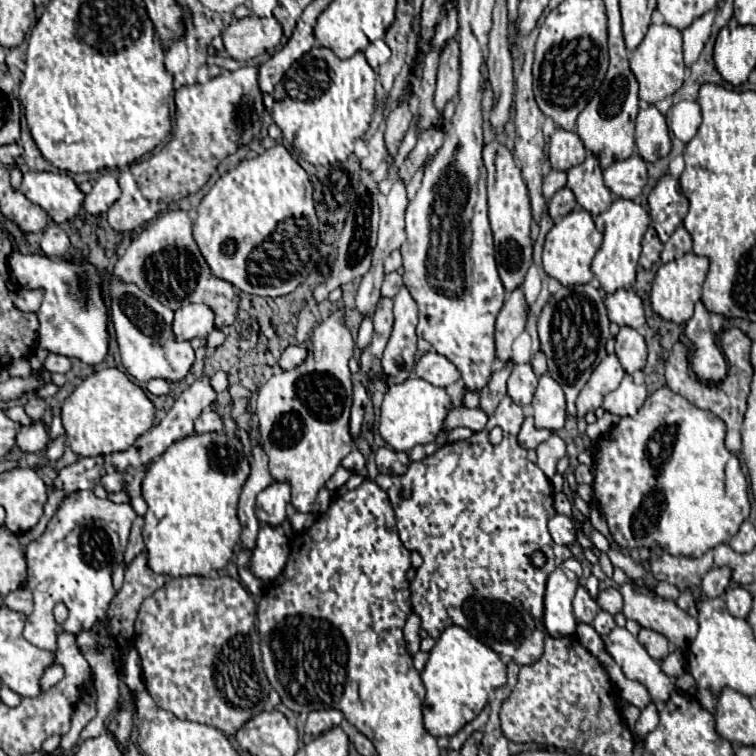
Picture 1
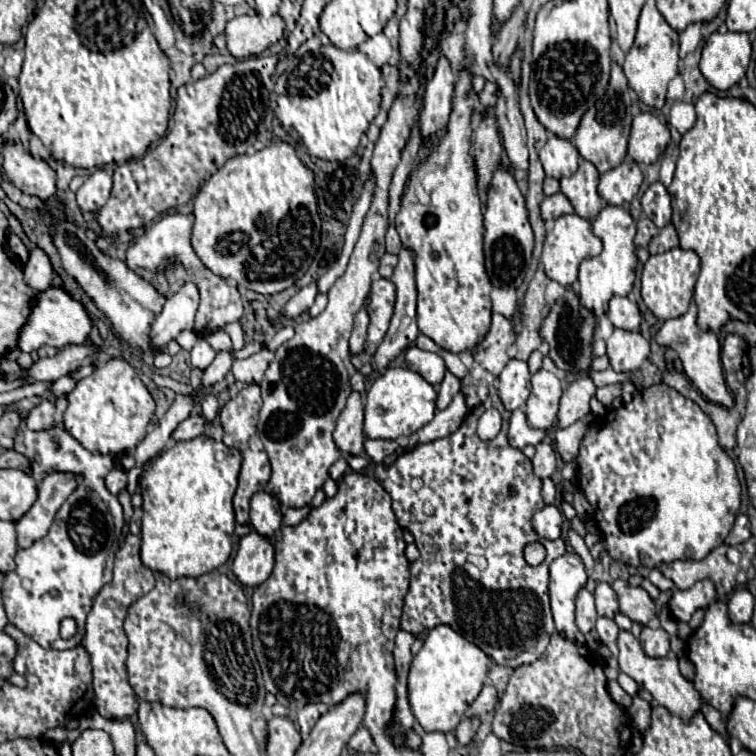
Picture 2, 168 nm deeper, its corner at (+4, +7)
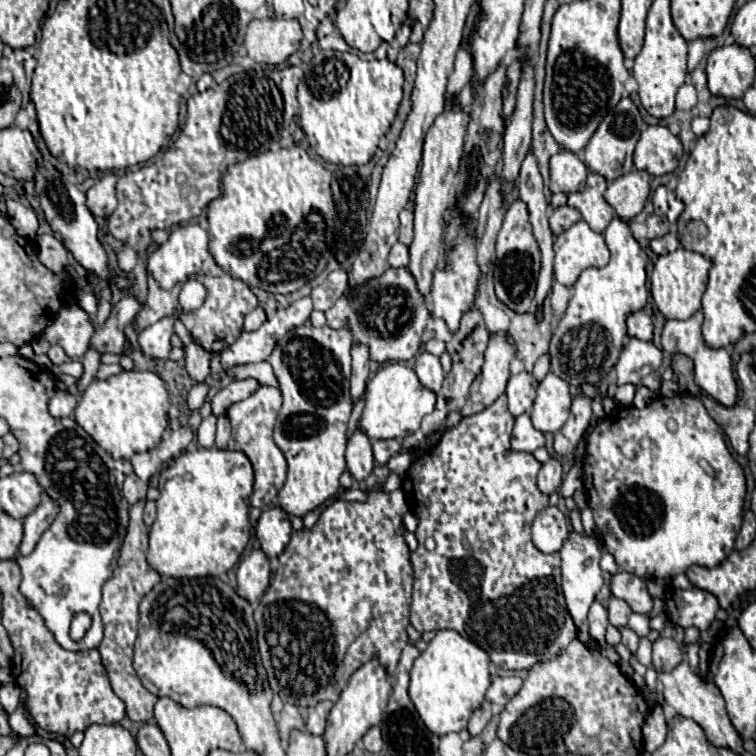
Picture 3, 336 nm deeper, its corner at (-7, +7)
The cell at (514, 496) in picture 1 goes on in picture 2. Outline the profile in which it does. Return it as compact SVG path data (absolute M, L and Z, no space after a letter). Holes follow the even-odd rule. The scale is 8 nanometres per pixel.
M491 387L487 399L465 417L455 433L403 451L391 465L377 465L373 477L391 495L397 523L415 537L415 545L421 553L421 557L411 563L411 585L405 597L401 629L413 633L415 629L421 631L421 627L433 629L445 623L481 647L497 665L519 667L533 663L533 659L545 651L549 637L555 631L549 609L547 581L549 563L565 553L565 541L549 541L533 531L531 519L537 511L541 511L541 507L545 507L541 497L541 479L533 475L531 461L523 455L523 451L509 445L505 435L509 415L511 413L499 399L497 387ZM491 407L501 413L503 429L495 439L481 441L477 435L477 419ZM415 477L423 481L419 491L411 487ZM533 541L543 543L547 549L545 561L537 567L529 567L523 559L525 545Z

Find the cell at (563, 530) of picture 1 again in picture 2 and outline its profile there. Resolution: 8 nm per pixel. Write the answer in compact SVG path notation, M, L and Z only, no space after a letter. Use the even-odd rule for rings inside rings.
M545 505L541 511L535 513L533 527L541 537L557 539L561 535L561 527L563 527L563 515L555 505Z

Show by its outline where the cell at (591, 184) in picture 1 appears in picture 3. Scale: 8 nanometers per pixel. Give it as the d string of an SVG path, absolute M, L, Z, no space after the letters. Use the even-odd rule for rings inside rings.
M588 173L588 183L586 189L580 193L568 195L568 205L576 207L580 211L582 219L596 231L604 233L608 223L614 219L612 207L604 201L604 191L606 191L606 179L596 173Z

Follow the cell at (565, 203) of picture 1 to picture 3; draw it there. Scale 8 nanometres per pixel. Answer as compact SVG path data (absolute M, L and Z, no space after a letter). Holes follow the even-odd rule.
M568 205L558 207L550 213L550 229L554 235L560 235L560 231L566 231L576 221L580 221L580 213Z

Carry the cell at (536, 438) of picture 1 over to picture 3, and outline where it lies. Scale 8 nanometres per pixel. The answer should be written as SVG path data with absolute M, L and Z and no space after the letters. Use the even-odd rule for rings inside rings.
M524 413L524 415L516 417L514 431L512 431L512 449L532 453L538 447L544 447L544 435L532 427L530 415Z

